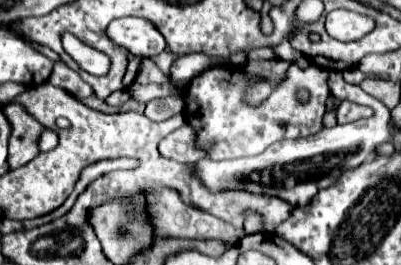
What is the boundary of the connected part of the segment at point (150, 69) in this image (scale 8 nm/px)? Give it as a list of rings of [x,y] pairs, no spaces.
[[[143,59],[139,65],[139,73],[137,73],[137,83],[169,83],[171,77],[165,75],[155,63],[153,59]]]

